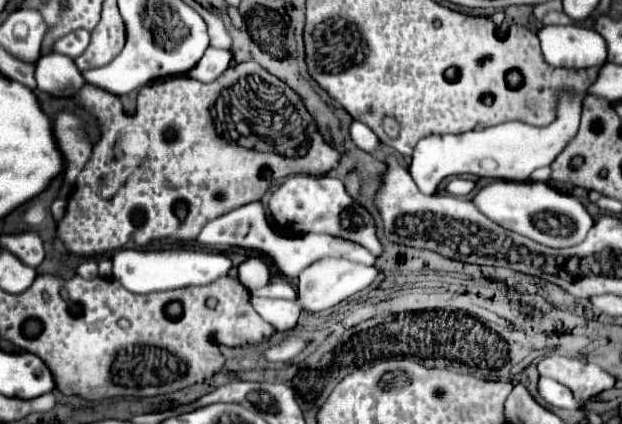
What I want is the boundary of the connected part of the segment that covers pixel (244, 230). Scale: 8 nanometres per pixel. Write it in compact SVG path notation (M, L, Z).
M251 202L251 204L245 204L241 208L235 208L227 214L223 214L221 218L215 218L201 230L197 242L201 242L201 244L259 244L259 252L269 256L275 262L275 266L279 268L279 272L285 274L287 278L297 278L303 268L311 266L313 262L317 262L321 258L345 258L351 262L361 262L363 266L373 266L373 262L375 262L373 254L369 254L359 244L353 244L347 240L337 240L337 238L325 236L325 234L303 234L297 238L277 234L265 216L263 202Z

